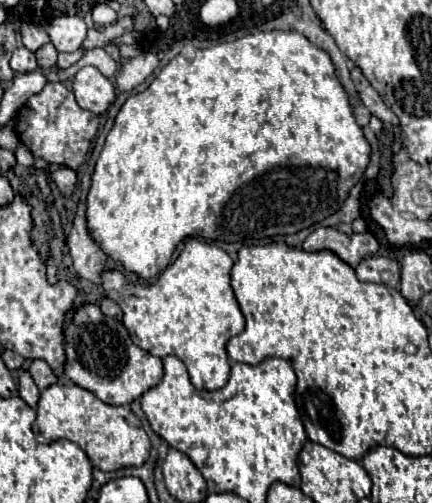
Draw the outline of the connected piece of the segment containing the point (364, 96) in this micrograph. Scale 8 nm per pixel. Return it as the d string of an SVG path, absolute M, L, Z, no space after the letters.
M352 68L352 80L354 86L360 94L360 100L364 102L364 106L372 112L372 116L380 118L384 124L392 124L392 126L400 126L398 116L384 104L384 100L380 98L380 94L370 86L370 82L366 80L366 76L362 74L360 68Z

